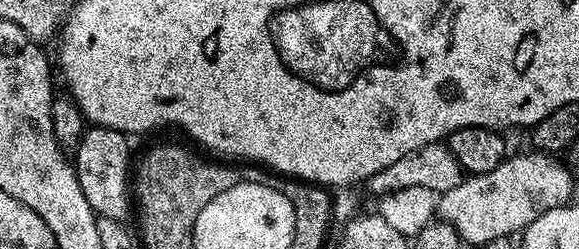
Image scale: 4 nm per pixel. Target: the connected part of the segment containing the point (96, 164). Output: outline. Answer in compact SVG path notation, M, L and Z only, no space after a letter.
M86 128L75 150L75 172L87 203L91 203L98 217L125 221L129 213L131 197L131 165L129 169L129 145L126 134L114 129Z

